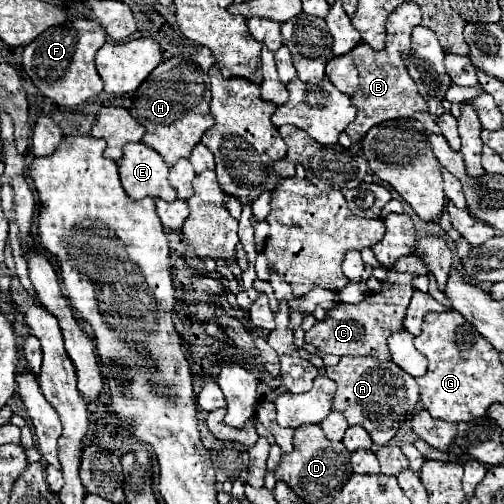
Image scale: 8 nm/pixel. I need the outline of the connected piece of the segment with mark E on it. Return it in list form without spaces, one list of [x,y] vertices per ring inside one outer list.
[[[130,142],[122,150],[124,154],[118,162],[118,170],[122,186],[130,198],[142,200],[150,196],[166,202],[176,200],[174,188],[168,184],[168,166],[158,152],[142,142]]]

